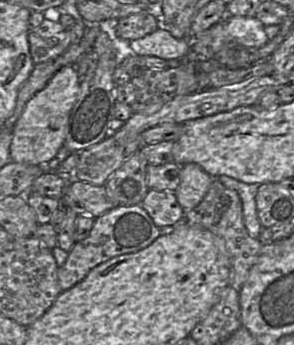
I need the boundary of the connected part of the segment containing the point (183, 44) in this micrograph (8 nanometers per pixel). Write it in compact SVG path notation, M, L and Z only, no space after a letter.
M157 28L153 33L143 38L126 41L111 31L110 39L121 56L136 54L138 56L155 56L164 60L184 57L190 50L190 41L177 39L167 30Z

